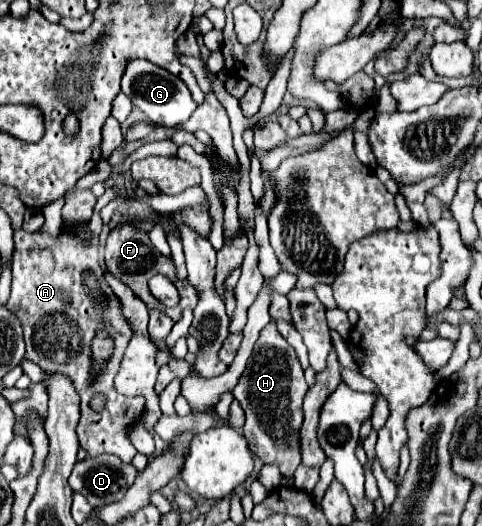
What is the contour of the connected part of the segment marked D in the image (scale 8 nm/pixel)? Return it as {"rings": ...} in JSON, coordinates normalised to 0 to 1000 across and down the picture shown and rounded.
{"rings":[[[203,865],[162,876],[141,918],[149,933],[170,937],[191,964],[216,964],[257,945],[282,899],[274,880],[253,880],[241,865]]]}

